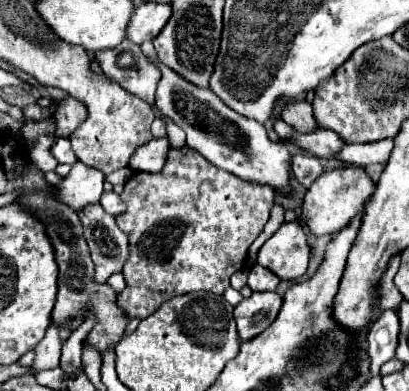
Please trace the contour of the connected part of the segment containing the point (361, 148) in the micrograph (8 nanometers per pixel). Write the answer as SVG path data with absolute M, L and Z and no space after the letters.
M383 139L365 145L345 145L339 153L335 153L335 159L367 167L371 163L387 163L391 151L393 151L393 139Z

